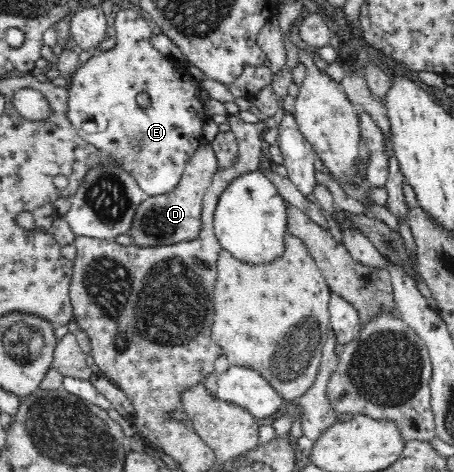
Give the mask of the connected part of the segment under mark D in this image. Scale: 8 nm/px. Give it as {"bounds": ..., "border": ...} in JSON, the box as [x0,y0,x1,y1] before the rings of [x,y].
{"bounds":[128,142,219,247],"border":[[[207,142],[202,143],[186,163],[184,174],[170,193],[147,197],[138,206],[128,233],[134,239],[133,243],[142,247],[158,247],[196,239],[201,230],[203,197],[219,169],[214,148]]]}

